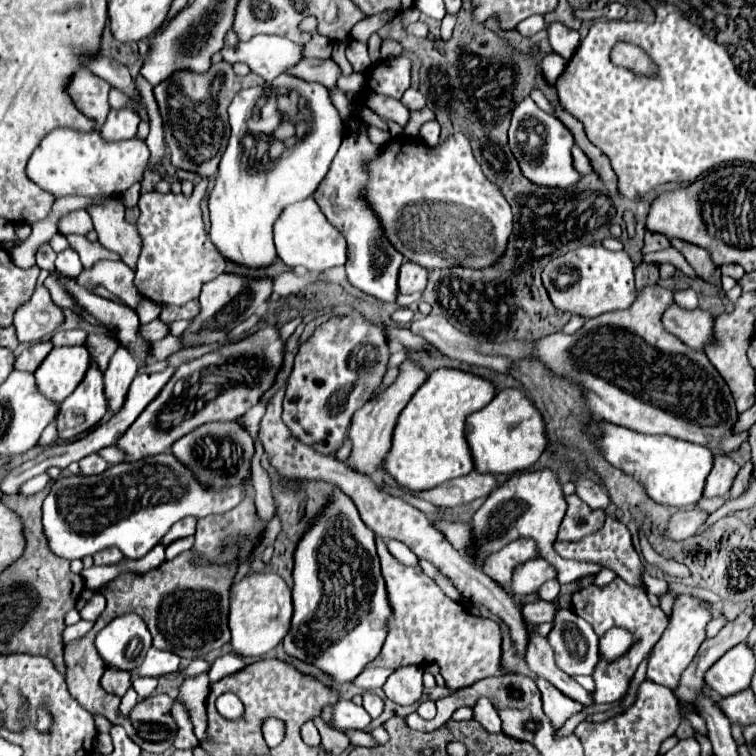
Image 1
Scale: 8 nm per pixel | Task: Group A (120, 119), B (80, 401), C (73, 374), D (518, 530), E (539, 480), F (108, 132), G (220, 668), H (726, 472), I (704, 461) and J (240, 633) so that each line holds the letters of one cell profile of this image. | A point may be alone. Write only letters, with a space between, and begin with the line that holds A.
A F
B
C
D E
G
H
I
J

